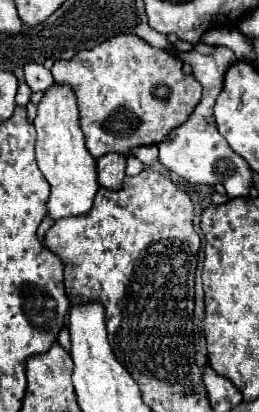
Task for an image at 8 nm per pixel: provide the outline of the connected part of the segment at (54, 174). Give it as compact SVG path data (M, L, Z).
M54 81L44 91L38 103L38 115L34 119L34 127L38 133L38 139L36 139L38 167L52 187L50 199L48 199L50 217L56 221L68 215L84 215L86 211L90 211L94 195L98 191L96 161L84 147L84 133L78 125L76 95L70 85Z

